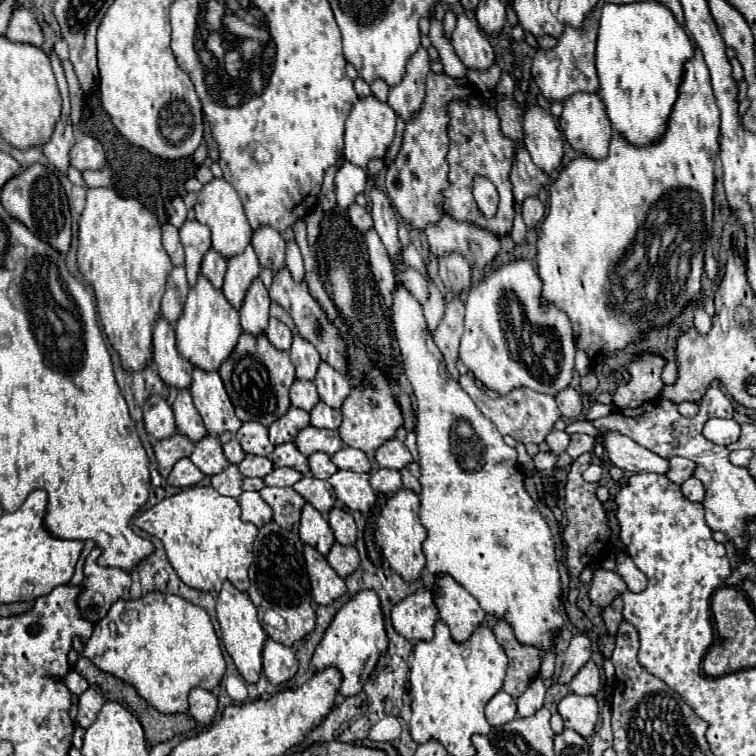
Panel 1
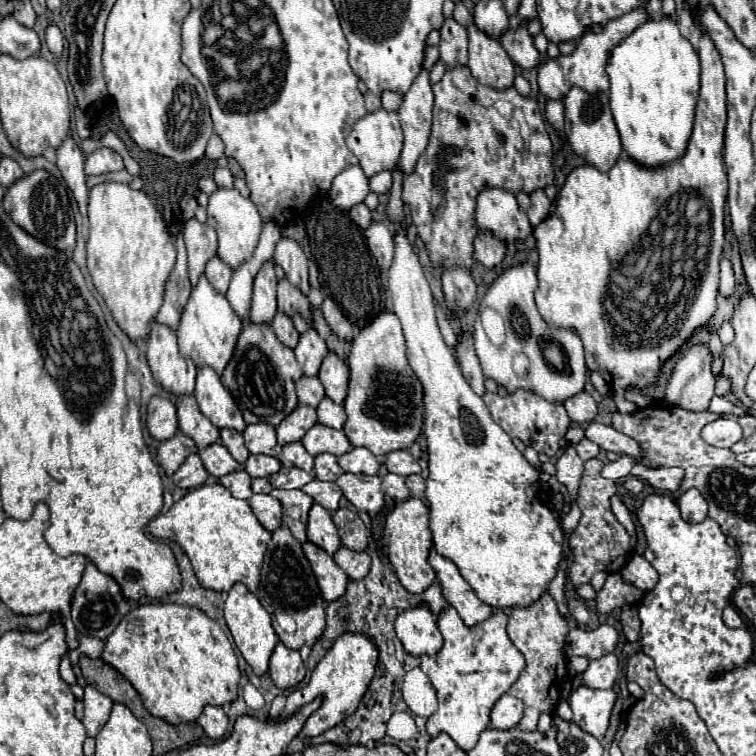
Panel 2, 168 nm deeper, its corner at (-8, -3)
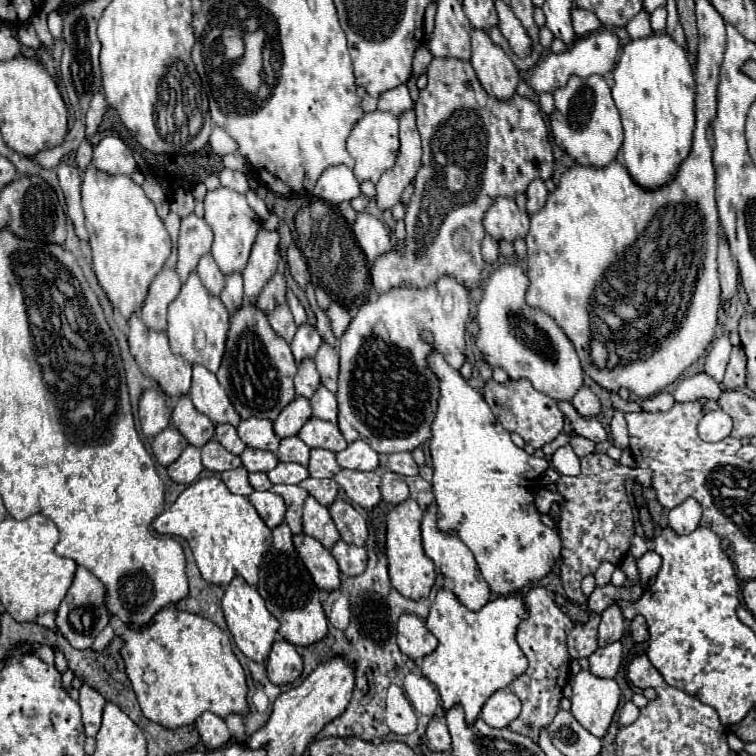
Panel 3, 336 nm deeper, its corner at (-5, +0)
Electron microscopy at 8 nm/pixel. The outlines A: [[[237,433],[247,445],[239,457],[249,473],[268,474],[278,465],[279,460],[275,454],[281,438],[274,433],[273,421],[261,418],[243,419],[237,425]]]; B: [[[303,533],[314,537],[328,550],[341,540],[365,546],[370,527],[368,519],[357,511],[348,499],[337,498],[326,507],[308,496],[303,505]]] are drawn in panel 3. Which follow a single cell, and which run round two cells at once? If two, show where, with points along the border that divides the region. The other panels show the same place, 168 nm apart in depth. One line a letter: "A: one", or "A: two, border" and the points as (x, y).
A: two, border (246, 446), (269, 450), (274, 454)
B: two, border (328, 507), (327, 511), (341, 539)

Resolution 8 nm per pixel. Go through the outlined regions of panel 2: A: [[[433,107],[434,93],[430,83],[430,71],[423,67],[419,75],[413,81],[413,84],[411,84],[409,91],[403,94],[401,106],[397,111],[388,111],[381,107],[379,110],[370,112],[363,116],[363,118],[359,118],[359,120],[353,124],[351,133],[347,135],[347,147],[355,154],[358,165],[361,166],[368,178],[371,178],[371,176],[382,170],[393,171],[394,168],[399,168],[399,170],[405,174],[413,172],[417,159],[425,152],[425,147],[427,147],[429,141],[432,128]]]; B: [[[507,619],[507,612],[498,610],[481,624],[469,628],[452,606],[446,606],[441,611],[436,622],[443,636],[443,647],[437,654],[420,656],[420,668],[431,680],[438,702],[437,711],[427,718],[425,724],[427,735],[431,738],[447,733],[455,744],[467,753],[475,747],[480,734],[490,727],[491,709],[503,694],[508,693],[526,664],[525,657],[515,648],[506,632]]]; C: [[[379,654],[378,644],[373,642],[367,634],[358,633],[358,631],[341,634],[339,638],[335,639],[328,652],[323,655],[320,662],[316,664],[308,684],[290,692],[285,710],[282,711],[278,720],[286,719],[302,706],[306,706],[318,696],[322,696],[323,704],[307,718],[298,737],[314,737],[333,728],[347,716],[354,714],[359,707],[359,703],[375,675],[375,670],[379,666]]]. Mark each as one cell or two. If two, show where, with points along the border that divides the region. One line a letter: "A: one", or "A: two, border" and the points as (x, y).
A: two, border (397, 111), (403, 135), (403, 144), (396, 167)
B: one
C: one

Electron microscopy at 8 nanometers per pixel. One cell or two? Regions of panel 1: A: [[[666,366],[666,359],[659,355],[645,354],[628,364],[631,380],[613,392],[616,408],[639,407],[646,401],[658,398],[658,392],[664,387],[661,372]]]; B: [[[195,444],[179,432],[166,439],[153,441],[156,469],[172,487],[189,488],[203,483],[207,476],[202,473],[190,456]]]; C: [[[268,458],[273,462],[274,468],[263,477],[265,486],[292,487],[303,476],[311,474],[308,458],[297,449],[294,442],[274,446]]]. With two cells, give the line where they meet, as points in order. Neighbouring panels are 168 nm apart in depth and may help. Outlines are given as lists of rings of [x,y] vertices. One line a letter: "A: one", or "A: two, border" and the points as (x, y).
A: one
B: two, border (189, 458), (183, 456), (170, 469), (166, 477)
C: two, border (274, 467), (289, 466), (295, 468), (303, 475)

